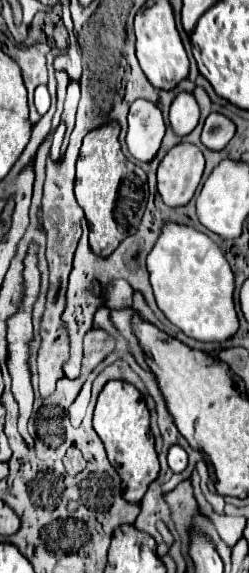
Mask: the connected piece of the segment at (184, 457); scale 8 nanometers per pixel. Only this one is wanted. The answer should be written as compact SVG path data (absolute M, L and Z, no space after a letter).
M170 446L168 450L168 466L174 470L174 472L182 472L188 464L188 454L180 448L180 446Z

